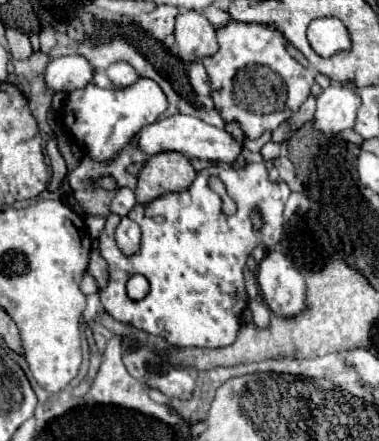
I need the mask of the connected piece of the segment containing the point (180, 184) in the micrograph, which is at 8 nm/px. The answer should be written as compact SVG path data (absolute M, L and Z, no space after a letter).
M174 151L154 155L138 175L138 187L134 191L136 201L140 205L148 205L150 201L166 193L184 191L192 185L194 175L196 171L190 165L188 157L176 155Z

